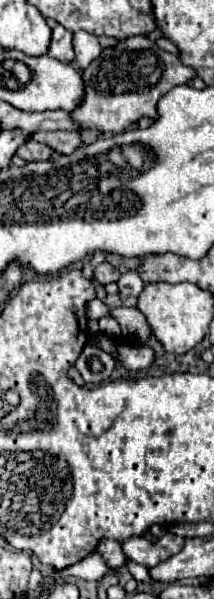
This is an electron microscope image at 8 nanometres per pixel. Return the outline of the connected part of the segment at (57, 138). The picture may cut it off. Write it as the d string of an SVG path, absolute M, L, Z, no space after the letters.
M38 131L38 133L30 133L28 139L46 143L60 155L72 153L74 149L78 149L82 145L78 131Z

